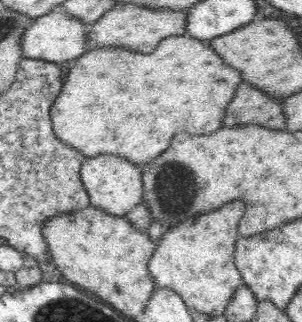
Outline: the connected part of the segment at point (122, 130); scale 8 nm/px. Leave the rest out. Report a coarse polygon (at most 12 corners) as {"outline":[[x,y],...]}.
{"outline":[[208,42],[76,57],[50,107],[86,157],[139,165],[224,127],[242,75]]}

